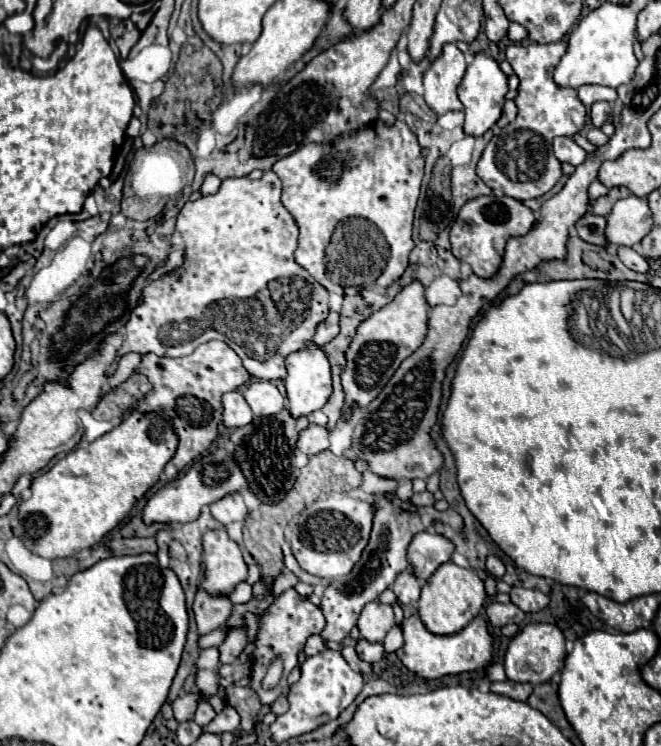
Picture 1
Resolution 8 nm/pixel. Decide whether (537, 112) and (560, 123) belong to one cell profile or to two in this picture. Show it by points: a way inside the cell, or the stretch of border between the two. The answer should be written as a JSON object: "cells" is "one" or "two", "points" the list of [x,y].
{"cells":"one","points":[[545,104],[563,121]]}

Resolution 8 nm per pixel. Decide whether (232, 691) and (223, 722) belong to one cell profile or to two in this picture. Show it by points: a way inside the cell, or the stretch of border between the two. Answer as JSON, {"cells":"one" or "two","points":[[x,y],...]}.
{"cells":"two","points":[[227,704],[233,706],[233,708],[235,708],[235,710],[237,710],[237,712],[239,713],[239,729]]}

